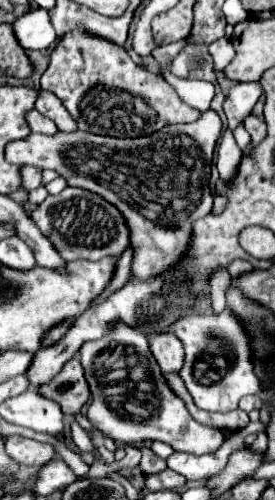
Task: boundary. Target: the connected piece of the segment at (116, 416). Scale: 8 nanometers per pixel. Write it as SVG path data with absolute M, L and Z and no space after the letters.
M114 322L114 326L110 326L110 334L82 344L80 362L92 392L88 420L104 436L110 436L118 444L162 440L176 452L198 456L210 454L222 446L224 434L220 434L216 428L194 422L184 402L172 394L158 362L150 352L148 340L140 330L128 328L124 322Z

